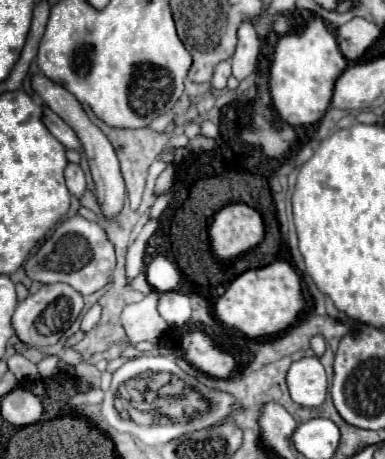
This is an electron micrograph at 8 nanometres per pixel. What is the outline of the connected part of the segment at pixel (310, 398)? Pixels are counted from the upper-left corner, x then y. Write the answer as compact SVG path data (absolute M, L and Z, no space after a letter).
M316 356L294 362L288 370L288 390L296 404L314 408L320 406L328 392L328 378L324 366Z

